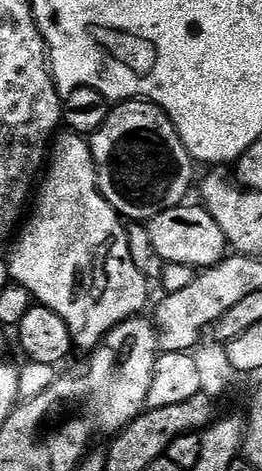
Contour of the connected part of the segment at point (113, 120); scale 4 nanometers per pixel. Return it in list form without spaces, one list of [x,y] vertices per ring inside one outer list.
[[[150,100],[116,103],[102,126],[90,133],[89,143],[98,190],[128,221],[150,222],[166,208],[177,208],[188,199],[187,191],[192,191],[196,179],[191,155],[167,113]]]

